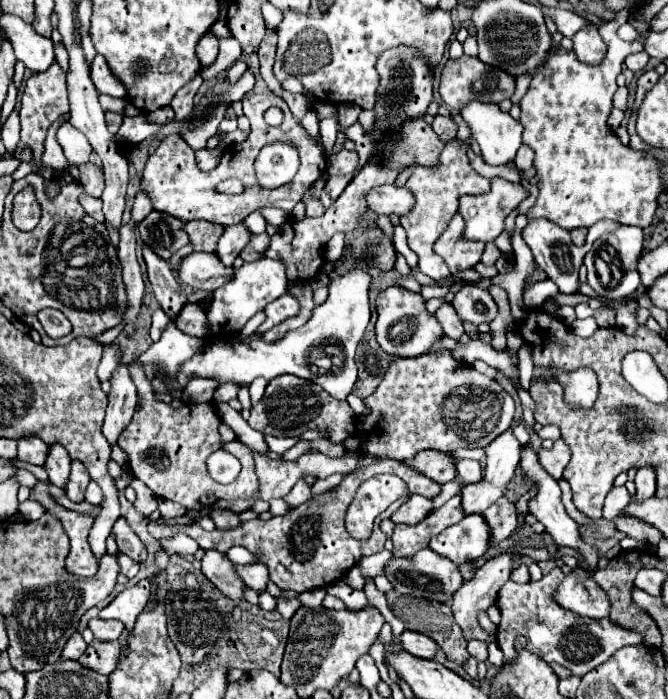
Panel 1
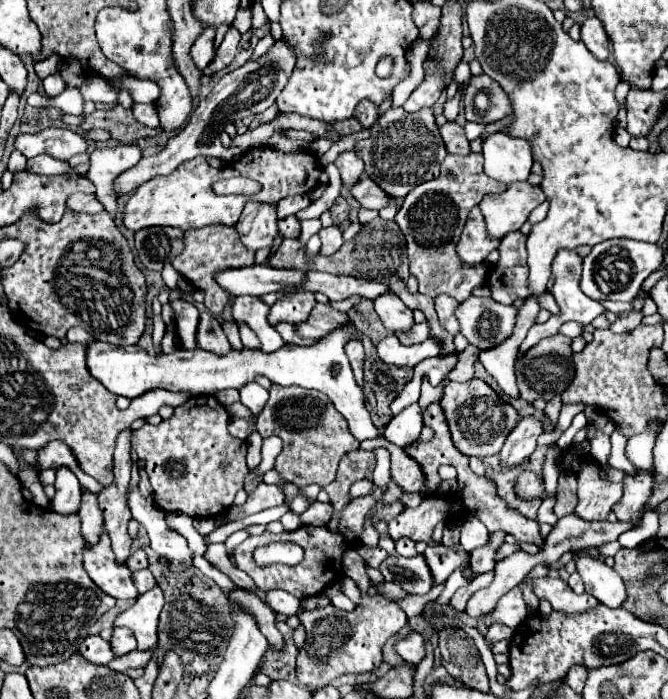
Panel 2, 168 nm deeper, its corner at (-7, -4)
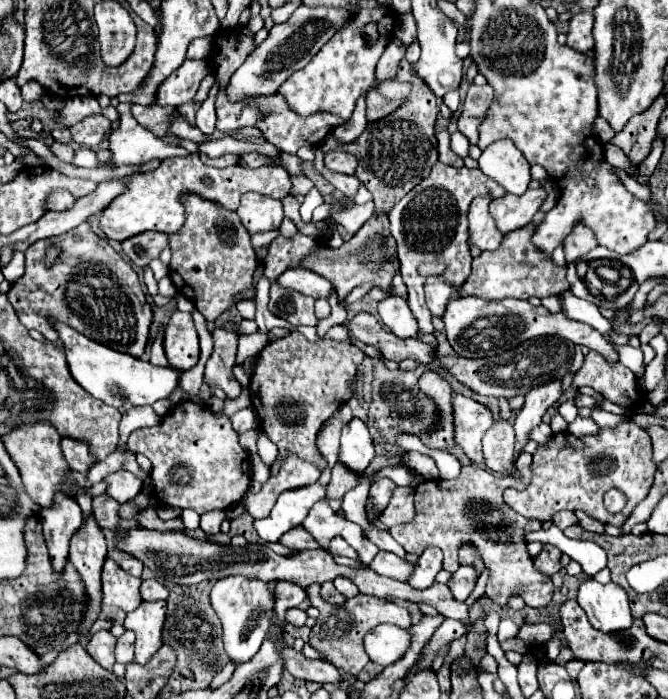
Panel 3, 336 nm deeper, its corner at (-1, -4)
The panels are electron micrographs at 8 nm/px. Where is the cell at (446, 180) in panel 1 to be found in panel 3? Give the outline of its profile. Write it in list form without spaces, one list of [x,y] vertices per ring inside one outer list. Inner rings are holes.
[[[437,162],[431,174],[417,184],[409,194],[405,194],[389,212],[391,234],[397,240],[401,276],[407,284],[407,302],[413,316],[419,322],[421,332],[433,332],[431,312],[425,306],[425,276],[419,274],[419,264],[423,262],[439,262],[445,264],[443,280],[458,289],[471,274],[471,254],[467,248],[467,208],[475,196],[503,196],[505,188],[495,180],[485,176],[479,168],[453,168],[443,162]]]

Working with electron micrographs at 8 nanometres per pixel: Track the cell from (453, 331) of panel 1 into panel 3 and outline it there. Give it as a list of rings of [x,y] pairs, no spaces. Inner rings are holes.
[[[429,276],[425,282],[425,300],[427,300],[427,308],[431,310],[433,316],[443,316],[447,302],[453,296],[453,288],[447,286],[439,276]]]

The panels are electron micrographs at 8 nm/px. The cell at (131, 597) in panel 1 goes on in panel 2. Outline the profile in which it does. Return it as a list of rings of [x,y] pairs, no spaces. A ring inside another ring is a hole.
[[[159,586],[141,594],[135,604],[117,616],[115,626],[131,628],[137,638],[139,650],[151,650],[157,646],[157,622],[163,608],[163,592]]]

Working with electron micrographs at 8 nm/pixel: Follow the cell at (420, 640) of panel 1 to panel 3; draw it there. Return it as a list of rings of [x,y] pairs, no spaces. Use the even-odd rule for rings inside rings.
[[[381,624],[365,636],[367,656],[381,666],[389,666],[389,664],[401,660],[407,652],[409,644],[411,644],[409,630],[389,626],[389,624]]]

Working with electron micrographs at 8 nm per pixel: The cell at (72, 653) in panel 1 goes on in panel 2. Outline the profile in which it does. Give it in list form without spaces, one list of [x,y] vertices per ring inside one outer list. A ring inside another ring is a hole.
[[[87,636],[79,648],[79,654],[93,664],[109,664],[115,654],[111,650],[111,642],[103,640],[101,636]]]

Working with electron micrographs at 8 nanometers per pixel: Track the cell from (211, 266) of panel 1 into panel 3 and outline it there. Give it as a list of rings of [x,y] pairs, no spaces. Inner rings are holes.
[[[303,268],[285,270],[277,278],[277,284],[281,288],[287,288],[287,290],[299,290],[301,294],[307,294],[313,298],[327,298],[331,288],[333,288],[329,280],[321,278],[319,274],[315,274],[311,270],[303,270]]]

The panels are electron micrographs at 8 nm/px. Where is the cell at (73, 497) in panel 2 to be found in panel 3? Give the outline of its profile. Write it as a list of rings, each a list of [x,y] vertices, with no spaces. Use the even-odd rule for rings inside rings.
[[[59,492],[55,494],[53,506],[41,508],[41,520],[53,568],[59,572],[65,568],[65,560],[69,556],[69,540],[73,532],[81,526],[83,512],[75,498],[69,498]]]

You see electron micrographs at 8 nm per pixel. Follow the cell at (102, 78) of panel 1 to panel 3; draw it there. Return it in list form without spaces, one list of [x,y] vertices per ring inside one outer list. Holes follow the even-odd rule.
[[[185,60],[177,72],[173,72],[165,82],[161,82],[155,94],[155,104],[159,106],[181,106],[193,100],[199,82],[213,72],[211,60]]]

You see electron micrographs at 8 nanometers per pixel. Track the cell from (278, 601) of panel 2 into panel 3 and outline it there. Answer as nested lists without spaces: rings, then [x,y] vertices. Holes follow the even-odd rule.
[[[289,608],[289,610],[285,612],[285,620],[291,622],[293,626],[303,626],[305,620],[307,620],[307,616],[305,616],[305,612],[299,610],[299,608]]]

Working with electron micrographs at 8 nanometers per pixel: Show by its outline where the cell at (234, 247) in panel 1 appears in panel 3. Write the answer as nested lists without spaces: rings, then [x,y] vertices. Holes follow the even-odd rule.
[[[249,192],[249,194],[241,196],[241,206],[239,206],[237,214],[239,214],[245,230],[253,236],[253,234],[263,234],[263,232],[275,230],[275,224],[279,228],[279,224],[283,220],[283,206],[279,200]]]

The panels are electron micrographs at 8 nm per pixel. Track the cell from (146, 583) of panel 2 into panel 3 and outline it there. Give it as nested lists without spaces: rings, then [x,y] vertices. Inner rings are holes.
[[[143,580],[139,592],[141,592],[143,600],[165,600],[169,594],[167,588],[157,580]]]

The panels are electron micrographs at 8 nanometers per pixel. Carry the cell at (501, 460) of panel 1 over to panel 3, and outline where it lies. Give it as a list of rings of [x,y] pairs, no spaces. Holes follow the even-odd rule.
[[[549,382],[549,386],[541,386],[541,390],[531,390],[525,396],[525,406],[519,410],[513,428],[517,442],[521,446],[527,444],[529,432],[541,424],[545,410],[561,398],[561,382]]]

